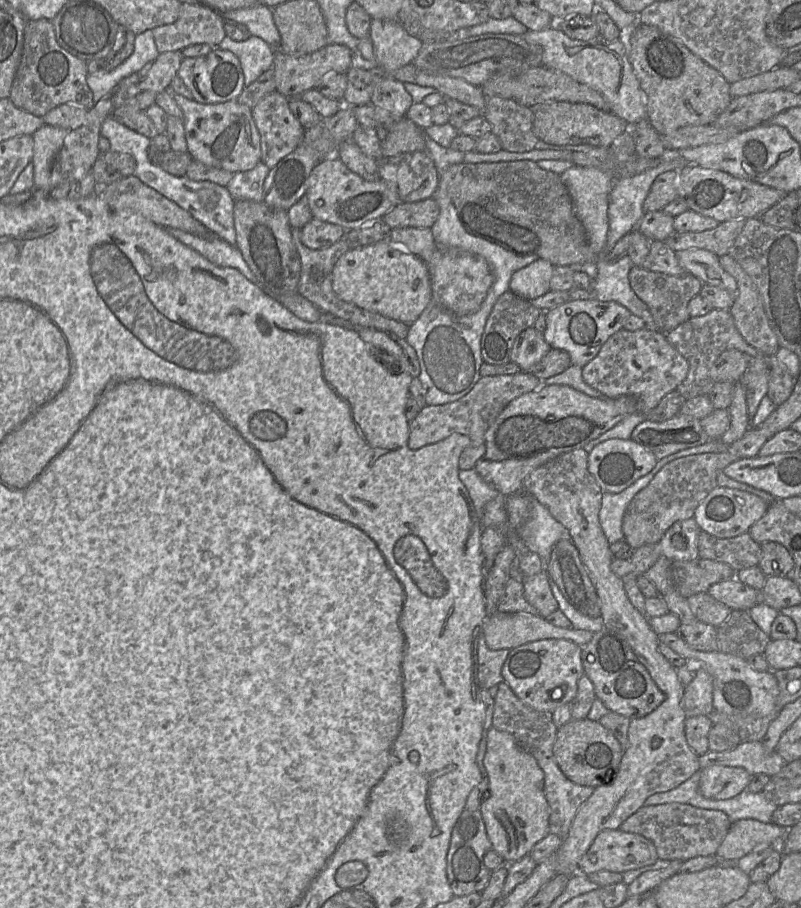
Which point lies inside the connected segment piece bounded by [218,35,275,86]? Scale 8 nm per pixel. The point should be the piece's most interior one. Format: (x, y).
(256, 57)

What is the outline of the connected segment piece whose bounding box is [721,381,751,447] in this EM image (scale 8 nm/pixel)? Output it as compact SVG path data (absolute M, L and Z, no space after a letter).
M740 381L734 383L732 400L727 409L730 416L730 425L721 436L721 441L729 447L751 427L751 421L747 413L745 390Z

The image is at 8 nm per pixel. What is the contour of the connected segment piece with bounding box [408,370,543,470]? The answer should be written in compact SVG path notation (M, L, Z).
M520 371L516 374L481 377L474 387L460 399L440 405L426 405L418 415L409 422L408 446L419 449L425 445L439 442L452 434L466 435L470 444L459 457L459 468L473 469L477 461L485 454L485 433L489 426L515 398L543 386L543 381L532 373Z

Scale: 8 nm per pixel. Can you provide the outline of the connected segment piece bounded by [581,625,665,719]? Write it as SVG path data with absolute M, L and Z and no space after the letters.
M605 625L594 633L590 642L582 646L581 658L584 674L592 681L596 697L610 711L630 719L640 718L651 713L665 700L665 694L653 681L626 639Z

